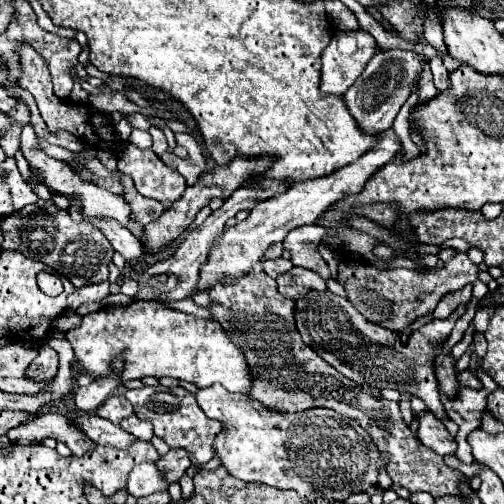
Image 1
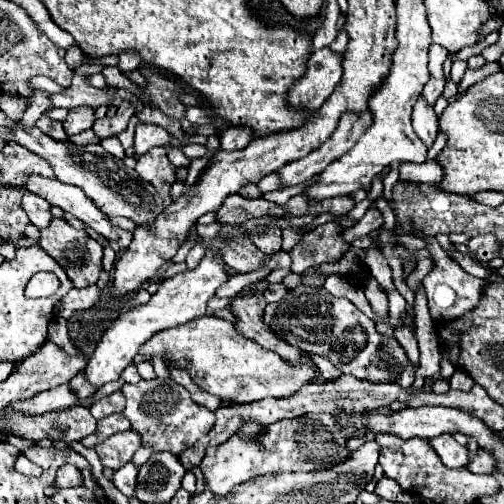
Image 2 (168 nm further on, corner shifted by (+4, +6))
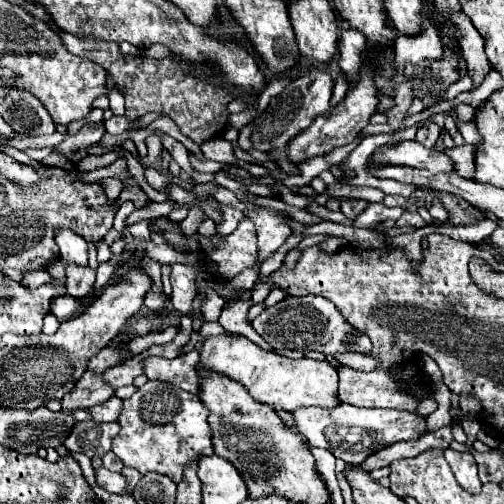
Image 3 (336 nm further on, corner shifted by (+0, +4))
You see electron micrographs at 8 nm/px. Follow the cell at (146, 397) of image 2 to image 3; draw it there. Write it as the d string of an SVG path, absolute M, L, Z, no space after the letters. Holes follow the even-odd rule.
M149 380L145 386L137 388L137 392L129 400L123 400L123 410L117 418L117 424L121 426L121 430L113 440L113 452L123 460L125 466L131 466L141 474L159 472L163 476L169 476L175 484L179 484L183 480L183 470L189 462L193 462L199 456L213 454L207 416L209 416L209 410L203 406L201 400L197 400L195 394L179 390L161 380Z

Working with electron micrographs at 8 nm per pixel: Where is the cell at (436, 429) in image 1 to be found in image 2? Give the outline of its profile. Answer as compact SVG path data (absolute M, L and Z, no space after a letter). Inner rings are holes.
M441 434L437 438L431 438L429 444L439 454L445 466L449 468L461 468L467 464L467 448L457 444L451 434Z

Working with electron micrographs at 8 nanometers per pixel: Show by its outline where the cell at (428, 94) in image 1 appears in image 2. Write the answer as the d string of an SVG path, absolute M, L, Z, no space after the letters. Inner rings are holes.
M423 94L417 98L415 106L413 106L413 114L411 114L411 122L413 122L413 130L415 134L423 140L423 144L427 148L431 148L431 144L435 142L435 136L439 132L439 124L437 124L437 116L433 110L433 104L429 104Z

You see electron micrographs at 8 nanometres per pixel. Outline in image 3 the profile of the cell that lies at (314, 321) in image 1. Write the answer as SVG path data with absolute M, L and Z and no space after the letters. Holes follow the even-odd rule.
M289 296L279 304L263 310L251 326L275 350L301 350L305 354L319 352L325 356L335 356L341 352L367 354L367 348L371 348L367 336L355 336L355 332L351 332L351 326L347 324L347 320L343 320L339 310L323 296Z

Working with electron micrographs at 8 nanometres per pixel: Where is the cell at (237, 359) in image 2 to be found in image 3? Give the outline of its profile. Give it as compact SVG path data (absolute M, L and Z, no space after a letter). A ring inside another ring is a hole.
M211 336L205 340L201 350L201 362L233 380L241 382L255 400L269 404L273 408L301 408L301 406L319 406L319 408L335 408L341 404L337 396L337 368L329 360L313 360L301 358L291 360L279 356L275 352L261 350L257 344L247 340L245 336Z

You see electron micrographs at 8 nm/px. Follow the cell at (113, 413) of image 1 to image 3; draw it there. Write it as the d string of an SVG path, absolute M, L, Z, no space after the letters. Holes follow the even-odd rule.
M113 396L111 400L107 400L103 404L91 406L89 412L91 412L91 418L95 422L115 422L119 412L121 412L121 408L123 408L123 402L117 396Z

